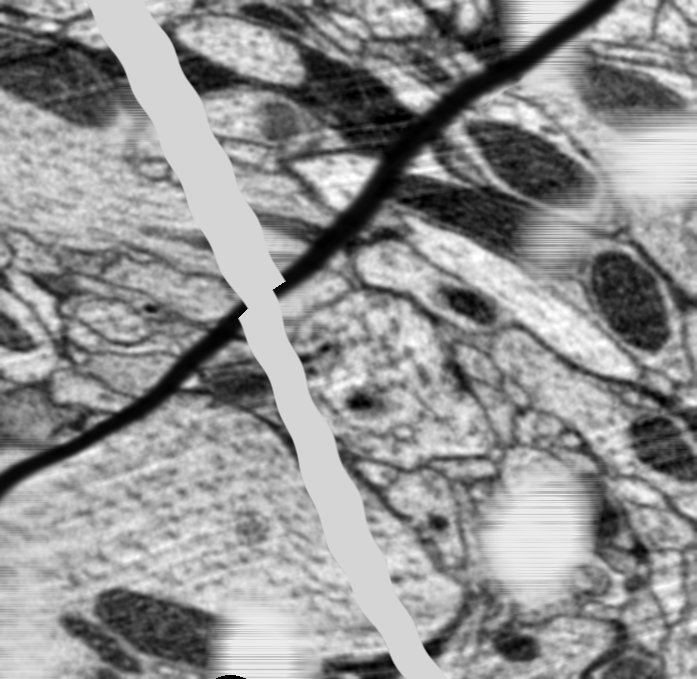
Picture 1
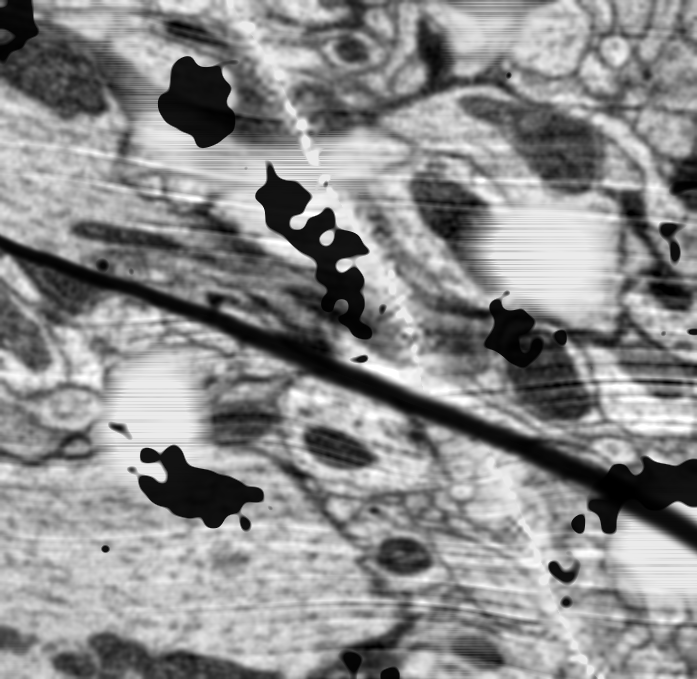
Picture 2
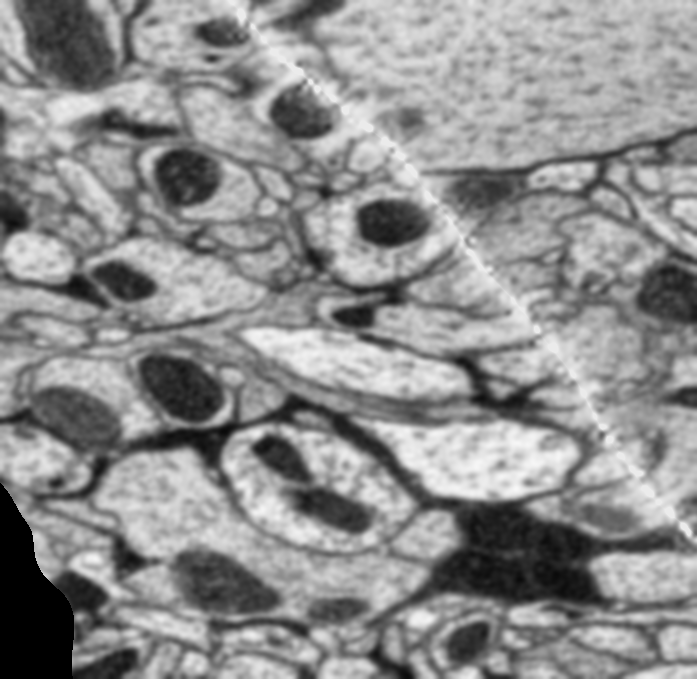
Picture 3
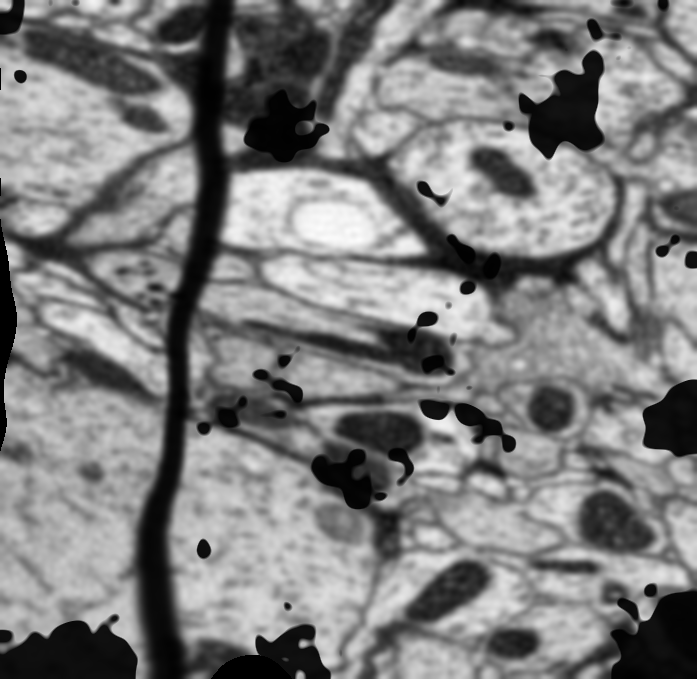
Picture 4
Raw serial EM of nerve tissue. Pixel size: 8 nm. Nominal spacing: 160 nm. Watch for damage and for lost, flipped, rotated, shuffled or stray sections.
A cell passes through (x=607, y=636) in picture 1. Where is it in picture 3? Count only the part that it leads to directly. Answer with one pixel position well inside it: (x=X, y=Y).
(x=190, y=29)

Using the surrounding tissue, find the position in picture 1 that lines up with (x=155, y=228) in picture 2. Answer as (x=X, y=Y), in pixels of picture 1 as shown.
(x=149, y=218)

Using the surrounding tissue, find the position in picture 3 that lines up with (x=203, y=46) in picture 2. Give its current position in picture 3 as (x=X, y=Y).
(x=628, y=606)

